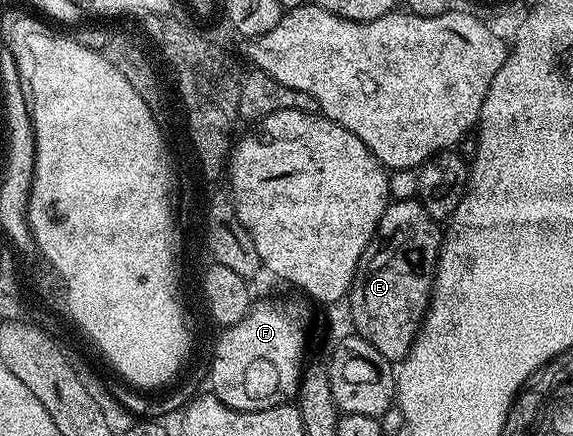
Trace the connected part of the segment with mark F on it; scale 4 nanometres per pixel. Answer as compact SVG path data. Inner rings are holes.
M256 304L254 307L247 310L247 314L239 320L235 325L228 325L228 327L224 328L219 338L215 341L215 358L211 361L211 385L209 385L210 392L215 394L217 399L221 399L221 403L225 403L231 409L240 409L241 412L247 413L250 409L258 409L260 408L261 401L259 401L259 397L263 397L267 393L267 369L266 365L271 368L271 381L275 384L275 393L276 398L279 399L291 399L296 396L299 392L299 384L300 378L303 377L305 373L305 366L303 367L303 329L298 325L297 322L294 321L293 318L290 317L289 314L286 313L283 309L274 309L271 305L259 305Z

